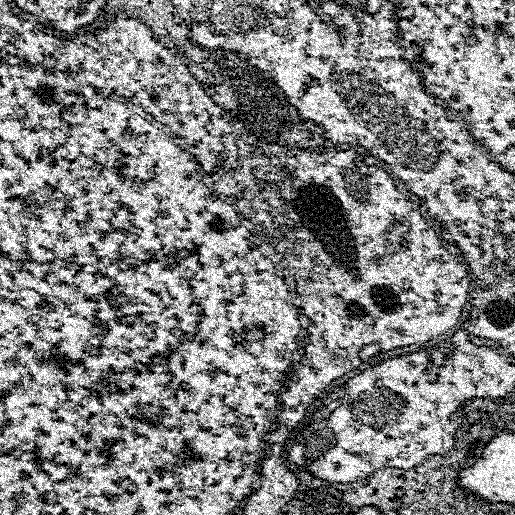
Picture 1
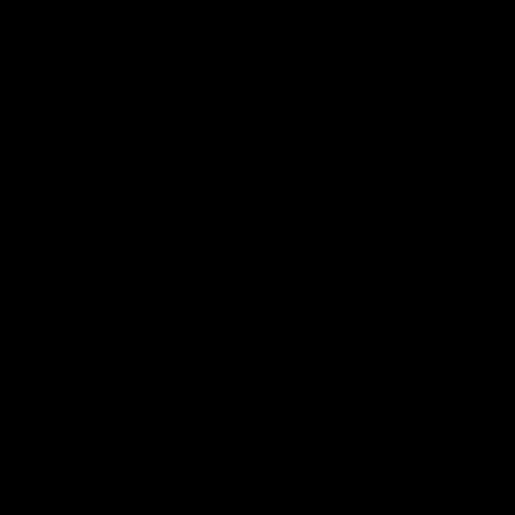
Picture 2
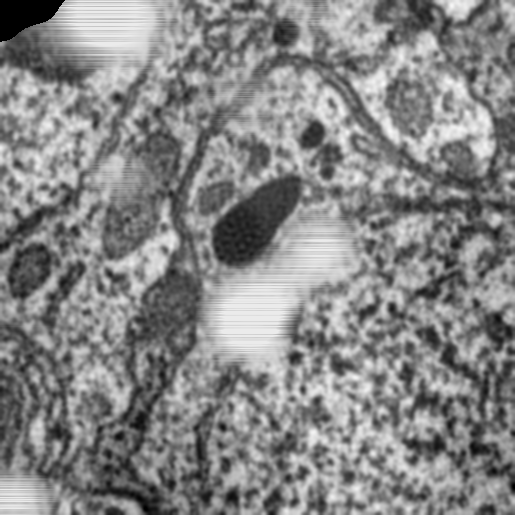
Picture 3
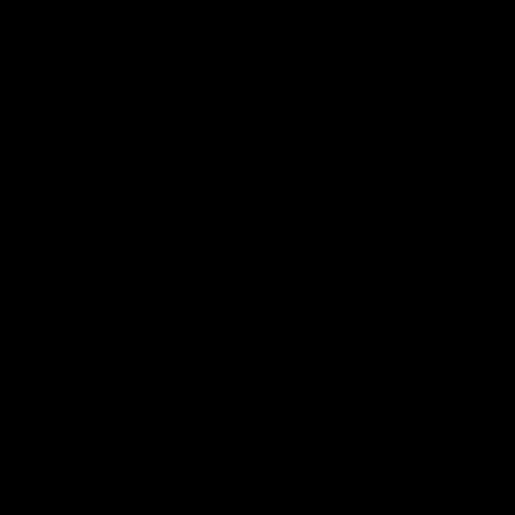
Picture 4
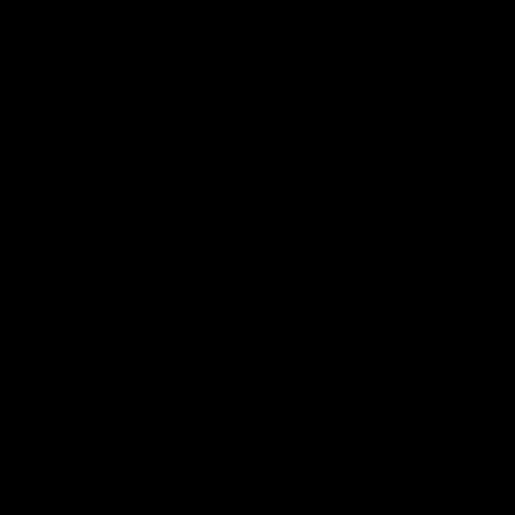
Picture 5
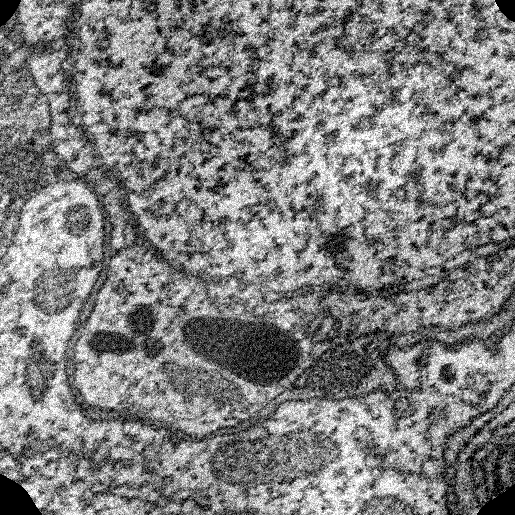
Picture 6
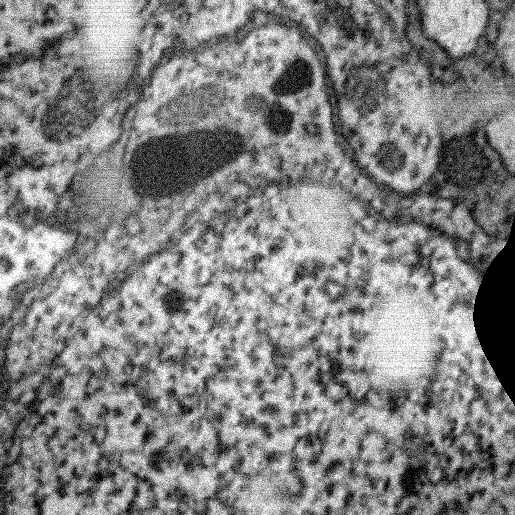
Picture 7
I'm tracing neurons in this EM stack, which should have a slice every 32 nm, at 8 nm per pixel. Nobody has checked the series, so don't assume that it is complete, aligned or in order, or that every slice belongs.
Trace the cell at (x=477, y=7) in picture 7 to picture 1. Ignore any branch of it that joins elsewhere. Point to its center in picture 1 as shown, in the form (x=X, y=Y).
(x=513, y=462)

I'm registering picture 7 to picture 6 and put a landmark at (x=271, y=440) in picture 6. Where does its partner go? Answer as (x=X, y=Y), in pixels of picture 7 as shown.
(x=103, y=103)

